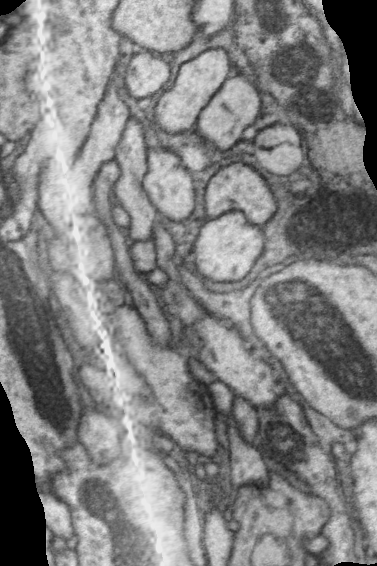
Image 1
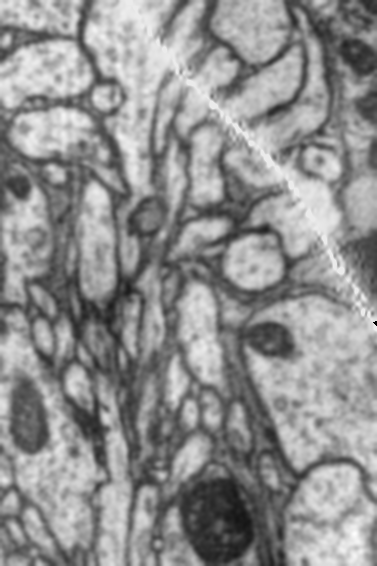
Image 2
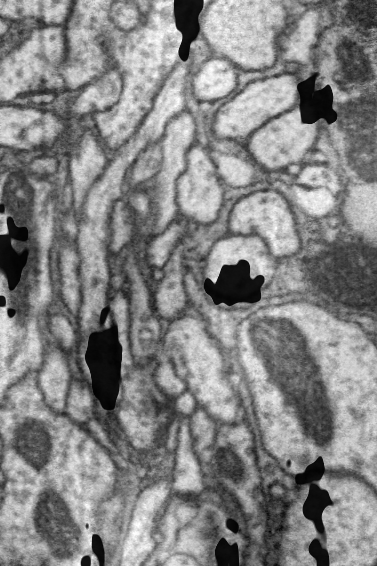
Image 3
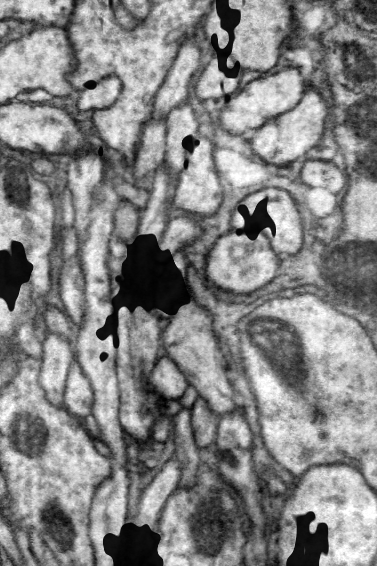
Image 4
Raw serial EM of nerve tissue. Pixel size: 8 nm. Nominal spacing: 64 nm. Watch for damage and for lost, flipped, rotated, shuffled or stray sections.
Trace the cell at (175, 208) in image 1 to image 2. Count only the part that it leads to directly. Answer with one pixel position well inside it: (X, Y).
(207, 190)

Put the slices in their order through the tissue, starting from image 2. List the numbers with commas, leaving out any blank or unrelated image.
2, 4, 3, 1

